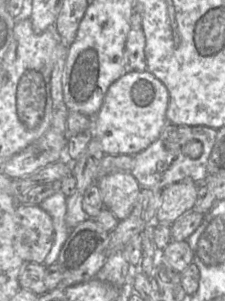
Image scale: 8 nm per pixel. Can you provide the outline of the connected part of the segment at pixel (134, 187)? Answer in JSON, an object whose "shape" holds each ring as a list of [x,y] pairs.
{"shape":[[[126,171],[106,174],[96,184],[105,208],[119,221],[130,215],[142,189],[136,178]]]}

